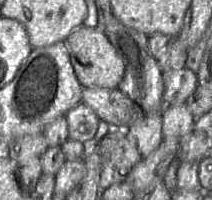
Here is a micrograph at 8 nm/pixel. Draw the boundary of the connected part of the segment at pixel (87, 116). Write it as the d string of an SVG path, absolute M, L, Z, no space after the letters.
M80 102L66 114L69 138L82 143L91 142L97 132L99 117L84 102Z

